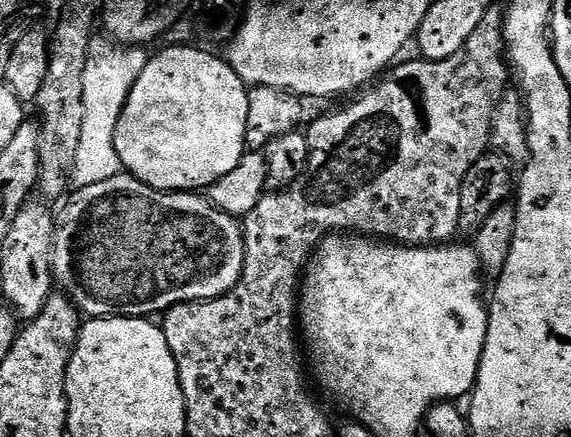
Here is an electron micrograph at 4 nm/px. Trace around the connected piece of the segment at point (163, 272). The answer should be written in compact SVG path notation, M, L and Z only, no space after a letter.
M122 171L111 179L103 179L103 183L77 189L65 203L65 210L59 213L53 230L53 280L86 318L149 319L154 316L152 313L161 315L177 305L227 295L243 275L242 222L224 213L200 192L153 189Z

